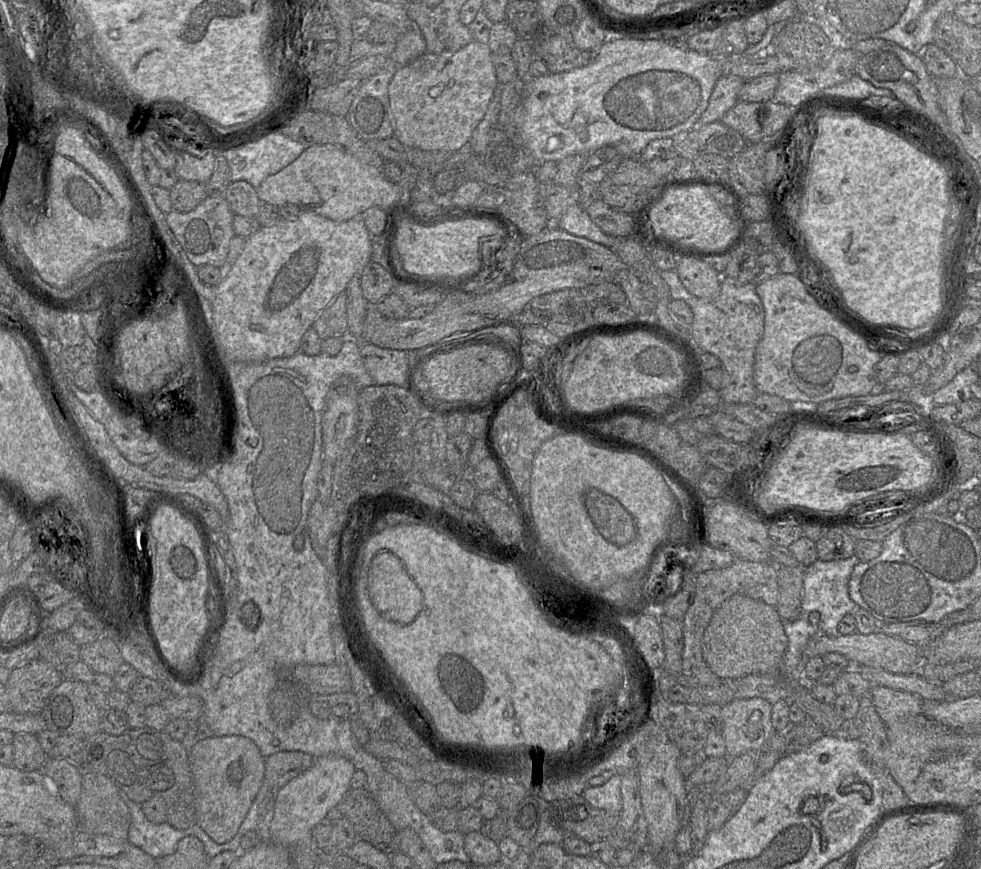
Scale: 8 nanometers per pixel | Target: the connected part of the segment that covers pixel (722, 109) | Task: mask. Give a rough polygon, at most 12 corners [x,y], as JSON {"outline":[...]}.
{"outline":[[721,76],[698,125],[720,121],[745,80]]}

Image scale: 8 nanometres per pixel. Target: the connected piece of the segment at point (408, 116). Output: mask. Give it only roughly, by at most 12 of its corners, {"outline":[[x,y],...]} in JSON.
{"outline":[[488,44],[425,52],[388,85],[406,148],[467,146],[499,84]]}

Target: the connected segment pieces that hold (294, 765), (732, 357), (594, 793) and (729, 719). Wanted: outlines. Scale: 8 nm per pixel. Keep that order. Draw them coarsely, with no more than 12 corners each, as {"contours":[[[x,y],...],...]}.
{"contours":[[[281,751],[265,759],[265,782],[280,789],[315,758]],[[660,271],[692,310],[692,343],[727,372],[722,408],[752,403],[764,309],[753,283],[722,277],[717,298],[692,295]],[[622,776],[585,789],[594,808],[620,815]],[[759,697],[722,707],[727,757],[760,751],[774,732]]]}

